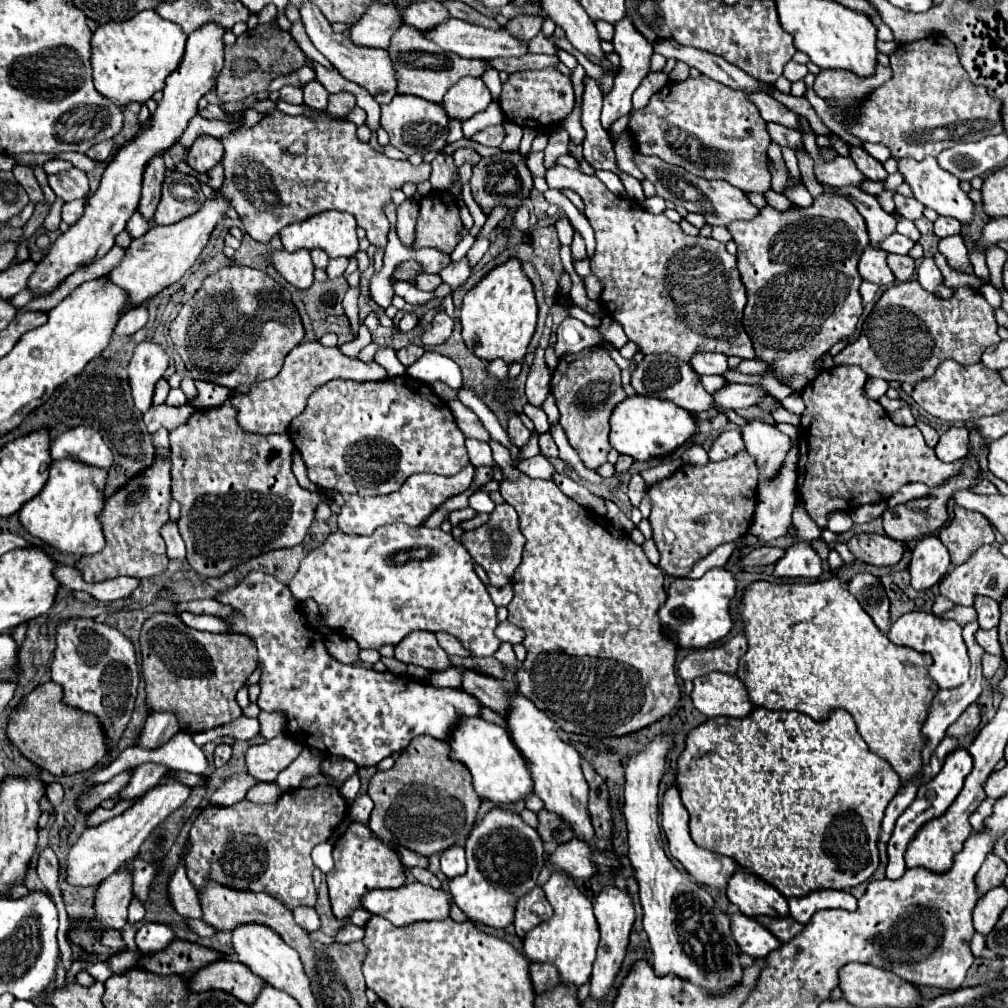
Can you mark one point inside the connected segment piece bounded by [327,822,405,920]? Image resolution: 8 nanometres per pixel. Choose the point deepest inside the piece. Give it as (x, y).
(362, 862)

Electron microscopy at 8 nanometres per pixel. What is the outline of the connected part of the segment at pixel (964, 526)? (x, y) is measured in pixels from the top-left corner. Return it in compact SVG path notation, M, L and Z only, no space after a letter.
M955 506L953 520L941 528L941 542L951 554L953 566L965 562L979 546L991 544L995 540L993 526L979 512L969 512L961 506Z

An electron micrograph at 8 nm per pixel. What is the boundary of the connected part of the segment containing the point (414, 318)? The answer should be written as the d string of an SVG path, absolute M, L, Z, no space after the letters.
M405 312L397 326L401 328L401 332L409 332L409 330L413 330L417 326L417 322L419 322L419 316L415 312Z

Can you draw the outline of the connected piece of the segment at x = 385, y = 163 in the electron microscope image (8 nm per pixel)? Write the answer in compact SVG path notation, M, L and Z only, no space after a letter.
M277 110L249 130L223 136L225 182L221 190L231 198L245 232L259 242L269 242L289 224L325 210L339 210L353 214L357 226L365 228L369 242L385 250L389 234L385 206L391 202L393 190L405 182L429 180L431 164L413 166L409 160L391 160L359 142L355 130L353 122L313 124L307 116L287 116Z

